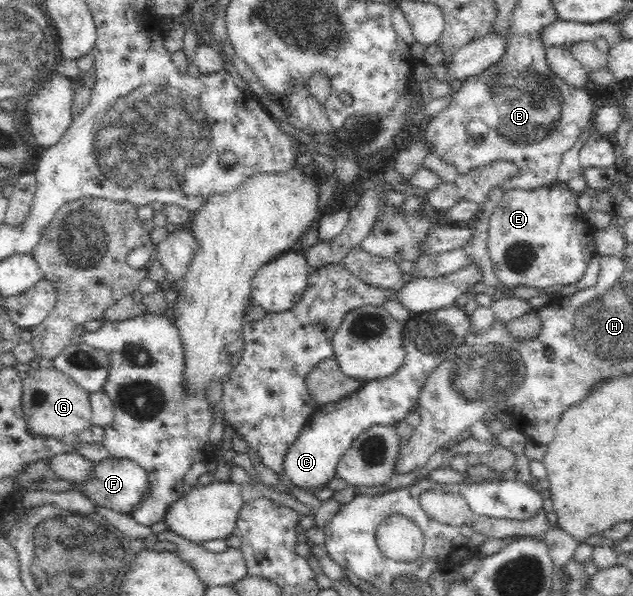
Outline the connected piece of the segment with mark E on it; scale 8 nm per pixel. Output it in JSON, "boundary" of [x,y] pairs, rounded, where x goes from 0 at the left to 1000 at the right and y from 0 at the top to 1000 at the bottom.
{"boundary":[[[891,309],[863,310],[840,319],[820,315],[798,319],[791,337],[773,364],[771,423],[780,461],[796,482],[809,487],[818,480],[855,488],[859,483],[889,482],[916,470],[942,424],[940,383],[929,376],[912,347],[912,326]]]}

